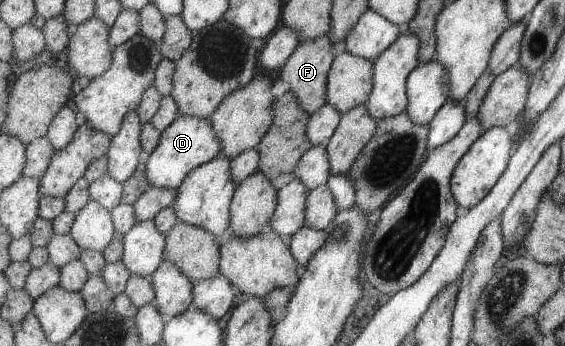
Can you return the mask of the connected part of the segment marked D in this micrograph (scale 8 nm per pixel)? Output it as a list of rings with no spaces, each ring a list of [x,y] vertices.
[[[180,115],[162,133],[158,148],[145,159],[147,177],[157,187],[178,189],[190,172],[220,156],[222,149],[210,119]]]

